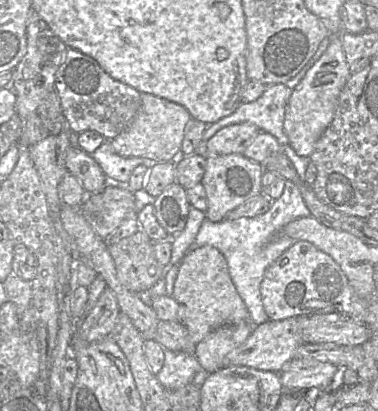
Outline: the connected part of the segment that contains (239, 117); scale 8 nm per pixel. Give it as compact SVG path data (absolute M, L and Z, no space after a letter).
M285 84L267 86L257 100L241 103L229 116L209 124L203 134L202 144L223 127L238 123L251 123L260 132L271 134L281 146L288 144L283 125L285 107L291 93L292 90Z

